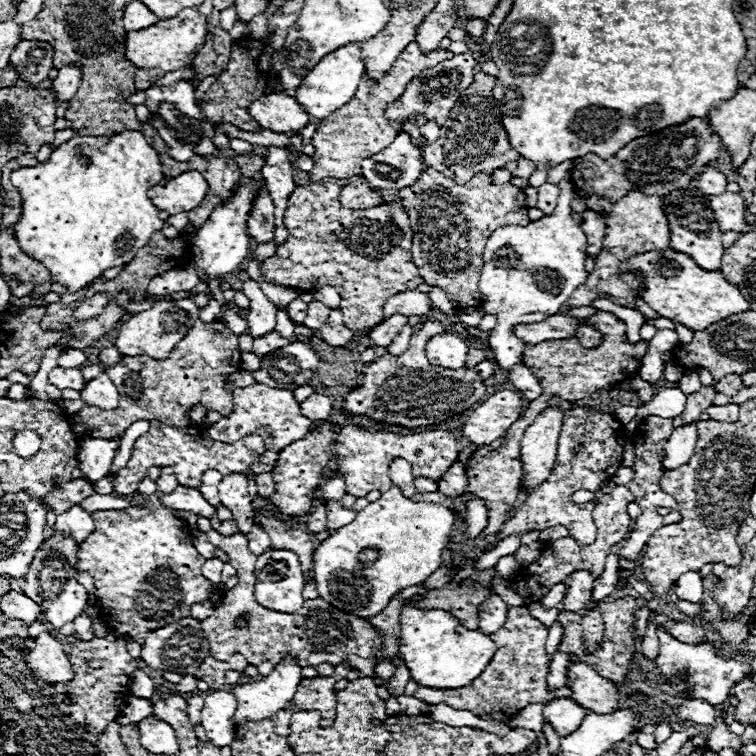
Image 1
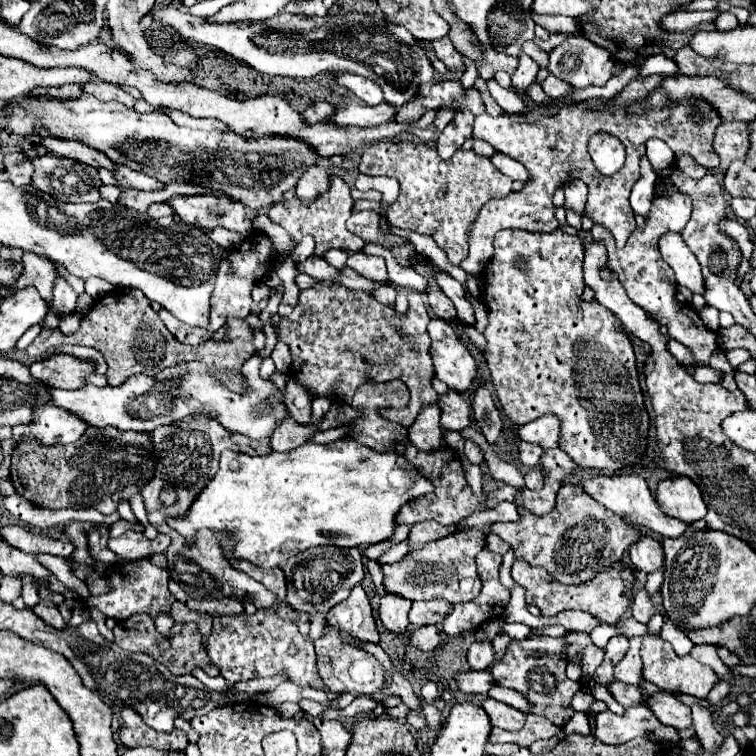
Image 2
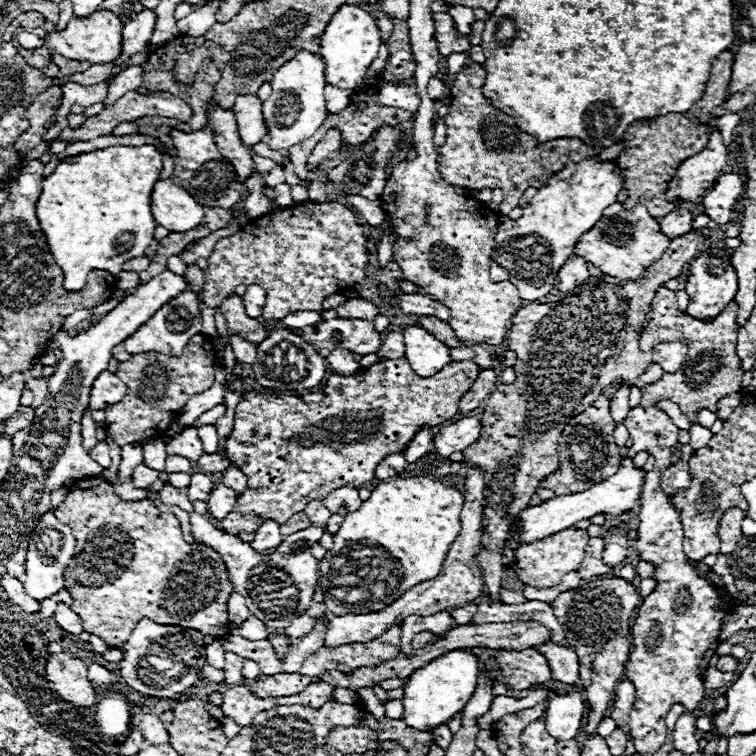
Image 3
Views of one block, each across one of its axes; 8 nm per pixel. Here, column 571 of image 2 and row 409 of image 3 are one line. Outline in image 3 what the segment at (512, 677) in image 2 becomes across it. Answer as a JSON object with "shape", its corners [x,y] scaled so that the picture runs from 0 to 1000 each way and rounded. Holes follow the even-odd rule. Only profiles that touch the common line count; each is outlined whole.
{"shape":[[[873,378],[868,386],[868,394],[862,397],[862,418],[854,429],[849,444],[847,444],[847,463],[857,466],[868,455],[876,452],[902,452],[910,458],[907,481],[892,492],[876,497],[876,503],[868,503],[865,508],[849,511],[849,529],[847,537],[868,537],[873,529],[889,529],[897,534],[897,540],[905,545],[905,550],[913,556],[913,561],[921,558],[921,545],[929,540],[937,540],[942,545],[950,542],[950,532],[968,521],[979,519],[979,503],[981,503],[981,487],[979,476],[974,471],[974,399],[966,399],[950,421],[942,426],[918,423],[910,415],[902,415],[894,402],[894,392],[881,378]]]}

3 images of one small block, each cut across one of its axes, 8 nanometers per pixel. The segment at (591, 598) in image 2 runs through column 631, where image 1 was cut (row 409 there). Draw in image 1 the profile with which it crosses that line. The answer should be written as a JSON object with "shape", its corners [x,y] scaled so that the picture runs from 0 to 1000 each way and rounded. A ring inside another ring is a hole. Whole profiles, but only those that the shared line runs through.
{"shape":[[[757,537],[754,542],[749,542],[746,563],[743,563],[743,571],[738,579],[735,611],[728,624],[728,632],[677,677],[677,685],[667,690],[667,696],[656,706],[653,717],[648,717],[643,722],[643,730],[656,725],[656,720],[661,714],[667,714],[677,706],[690,709],[696,704],[722,701],[735,693],[749,696],[754,701],[754,712],[762,712],[762,717],[767,717],[767,722],[783,720],[788,714],[788,693],[783,688],[783,675],[791,661],[786,659],[775,667],[762,667],[754,659],[762,648],[791,651],[802,638],[807,638],[807,632],[823,614],[825,579],[828,579],[825,563],[807,545],[778,540],[778,537]]]}

